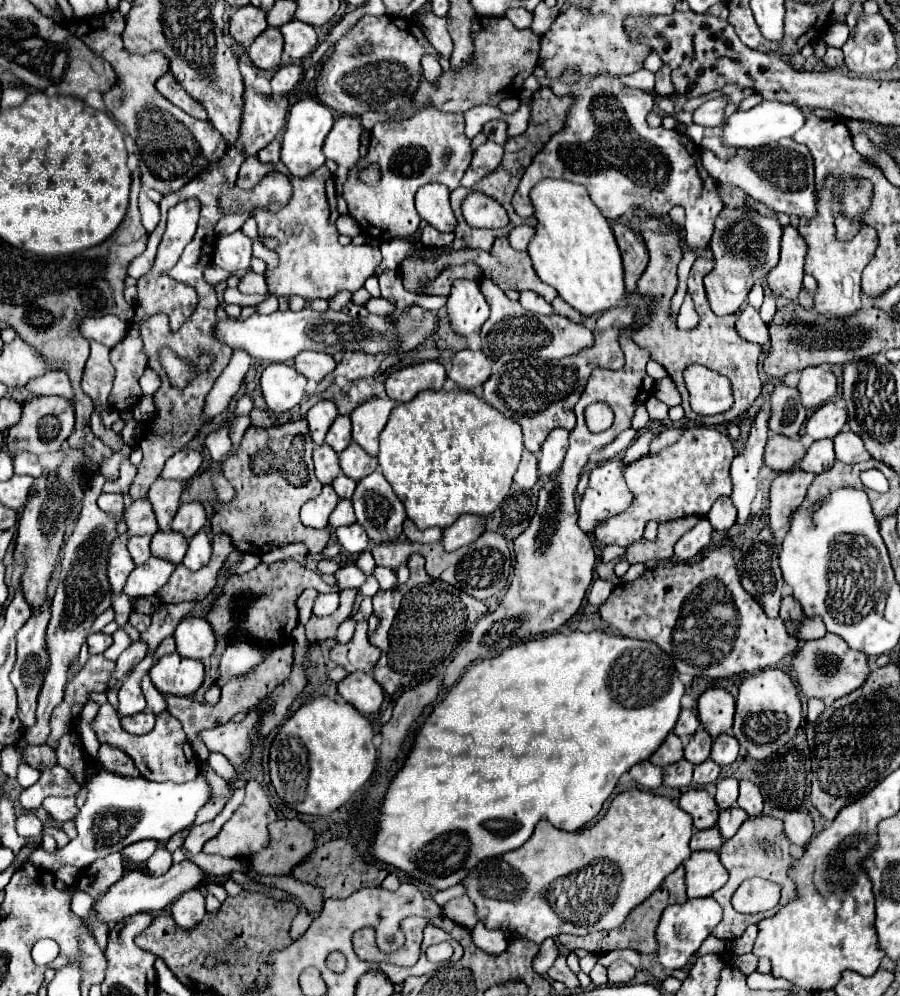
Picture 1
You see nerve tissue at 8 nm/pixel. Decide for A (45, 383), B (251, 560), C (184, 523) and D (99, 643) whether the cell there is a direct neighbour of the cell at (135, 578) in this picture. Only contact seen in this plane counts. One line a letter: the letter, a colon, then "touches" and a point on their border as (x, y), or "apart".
A: apart
B: apart
C: apart
D: apart

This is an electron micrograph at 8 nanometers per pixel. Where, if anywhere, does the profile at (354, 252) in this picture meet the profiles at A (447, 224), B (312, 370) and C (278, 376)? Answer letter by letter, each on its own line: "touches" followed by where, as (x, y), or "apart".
A: apart
B: apart
C: apart

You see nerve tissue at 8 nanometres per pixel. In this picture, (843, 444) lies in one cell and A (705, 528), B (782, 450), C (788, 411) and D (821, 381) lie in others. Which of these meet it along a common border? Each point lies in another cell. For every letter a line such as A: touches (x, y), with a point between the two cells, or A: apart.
A: apart
B: apart
C: apart
D: apart

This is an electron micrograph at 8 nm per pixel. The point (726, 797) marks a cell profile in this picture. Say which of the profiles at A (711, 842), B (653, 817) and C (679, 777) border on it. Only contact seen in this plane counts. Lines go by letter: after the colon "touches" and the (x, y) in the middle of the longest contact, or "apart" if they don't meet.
A: apart
B: apart
C: apart

